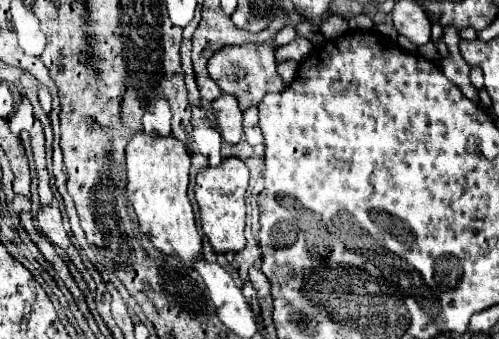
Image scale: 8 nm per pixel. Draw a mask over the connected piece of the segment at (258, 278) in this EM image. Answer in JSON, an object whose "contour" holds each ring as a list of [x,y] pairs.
{"contour":[[[250,268],[250,276],[248,276],[248,278],[250,278],[250,282],[254,284],[254,288],[256,288],[260,300],[266,298],[266,296],[270,296],[270,282],[268,282],[268,278],[266,278],[260,270]]]}

